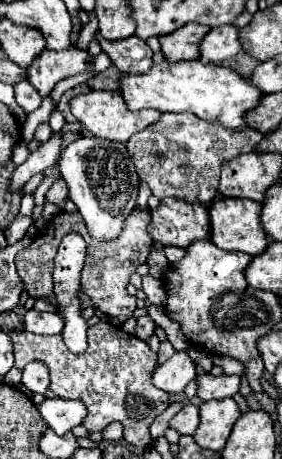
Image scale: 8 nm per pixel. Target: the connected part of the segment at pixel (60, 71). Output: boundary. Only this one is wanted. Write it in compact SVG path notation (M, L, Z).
M77 47L67 49L67 51L45 49L27 69L27 75L29 75L29 83L37 89L37 93L41 97L49 97L57 81L77 75L77 73L85 73L85 71L101 73L109 65L111 65L111 59L105 53L99 53L95 57L95 63L89 65L87 51L79 51Z

